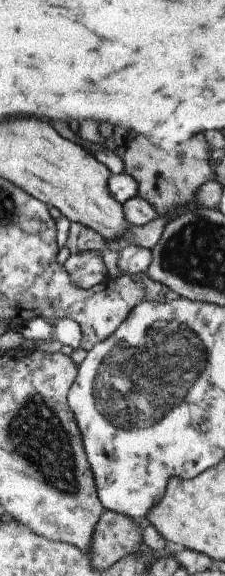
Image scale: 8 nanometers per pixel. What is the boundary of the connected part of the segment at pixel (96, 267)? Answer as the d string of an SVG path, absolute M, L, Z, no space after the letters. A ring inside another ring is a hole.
M97 253L71 255L65 261L65 269L69 271L75 287L85 289L85 291L91 291L93 287L105 283L105 277L109 277L107 267Z

